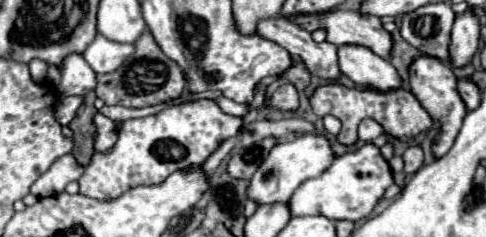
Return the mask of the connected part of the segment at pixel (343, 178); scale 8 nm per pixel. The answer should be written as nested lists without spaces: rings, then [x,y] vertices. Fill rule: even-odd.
[[[366,143],[358,151],[348,151],[342,157],[336,157],[334,165],[330,165],[330,169],[326,169],[326,173],[322,173],[320,177],[304,181],[290,199],[290,211],[294,217],[324,215],[330,219],[358,221],[372,213],[372,209],[378,205],[384,191],[392,183],[394,177],[388,161],[380,153],[380,147]]]

